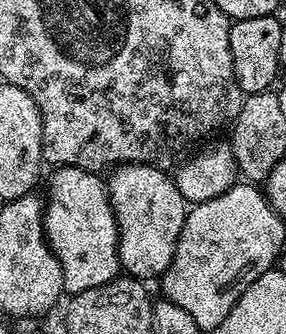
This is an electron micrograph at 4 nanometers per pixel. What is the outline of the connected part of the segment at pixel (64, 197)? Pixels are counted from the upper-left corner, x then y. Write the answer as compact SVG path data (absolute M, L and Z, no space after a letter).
M57 167L48 180L48 200L44 204L44 235L52 253L62 266L62 282L68 294L94 290L94 286L109 284L121 275L122 269L118 258L120 231L116 225L116 215L112 209L112 200L108 197L107 183L97 173L84 168Z

